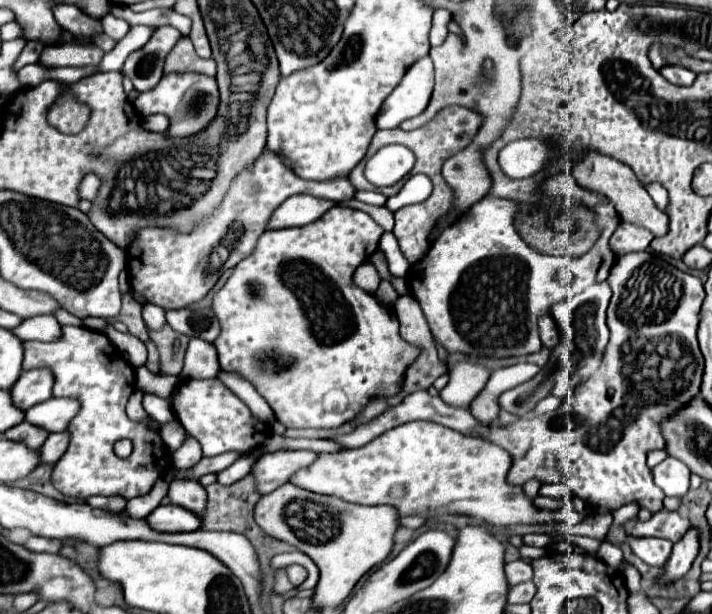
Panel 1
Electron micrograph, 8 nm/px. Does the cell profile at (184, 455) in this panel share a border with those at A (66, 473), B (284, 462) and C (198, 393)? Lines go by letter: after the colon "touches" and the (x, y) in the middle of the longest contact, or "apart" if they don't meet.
A: touches (170, 460)
B: apart
C: touches (198, 443)

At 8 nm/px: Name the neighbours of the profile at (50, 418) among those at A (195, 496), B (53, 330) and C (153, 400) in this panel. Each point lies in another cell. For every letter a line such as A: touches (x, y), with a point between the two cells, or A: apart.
A: apart
B: apart
C: apart

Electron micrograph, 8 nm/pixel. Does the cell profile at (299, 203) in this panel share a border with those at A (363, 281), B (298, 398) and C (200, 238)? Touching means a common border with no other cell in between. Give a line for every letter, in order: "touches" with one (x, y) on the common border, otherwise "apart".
A: apart
B: touches (306, 223)
C: touches (294, 195)

